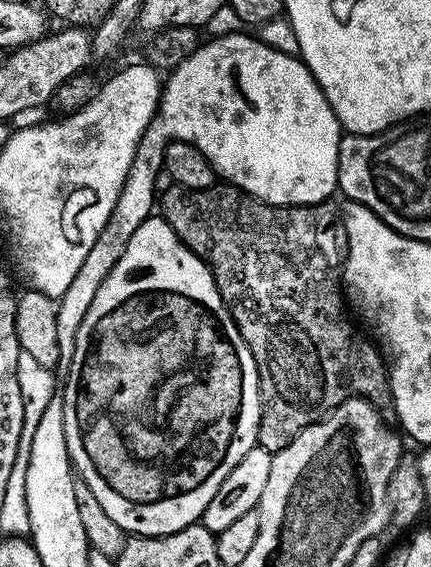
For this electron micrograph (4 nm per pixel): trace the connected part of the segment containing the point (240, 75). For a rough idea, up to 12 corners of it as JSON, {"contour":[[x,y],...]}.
{"contour":[[209,37],[167,75],[58,299],[90,312],[169,142],[275,206],[337,193],[342,127],[297,55]]}

